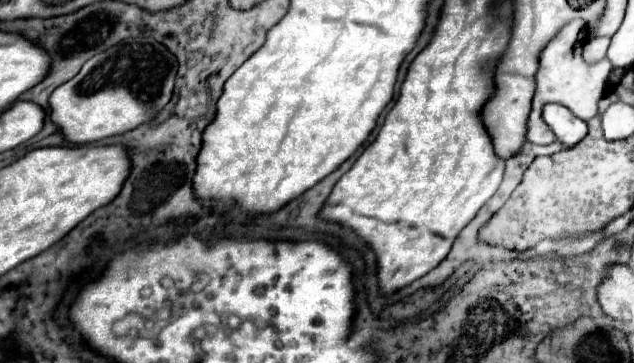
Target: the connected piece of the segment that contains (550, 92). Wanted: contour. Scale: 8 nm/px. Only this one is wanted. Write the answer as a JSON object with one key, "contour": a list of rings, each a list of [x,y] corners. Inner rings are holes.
{"contour":[[[572,19],[566,23],[556,37],[542,49],[538,57],[538,71],[536,71],[536,89],[532,99],[532,111],[526,123],[526,141],[548,145],[556,141],[554,131],[542,119],[542,107],[546,103],[562,103],[568,107],[576,117],[588,121],[598,113],[598,101],[604,97],[606,81],[610,71],[614,69],[610,61],[604,57],[596,63],[586,63],[582,57],[582,49],[586,45],[586,23],[582,19]]]}

